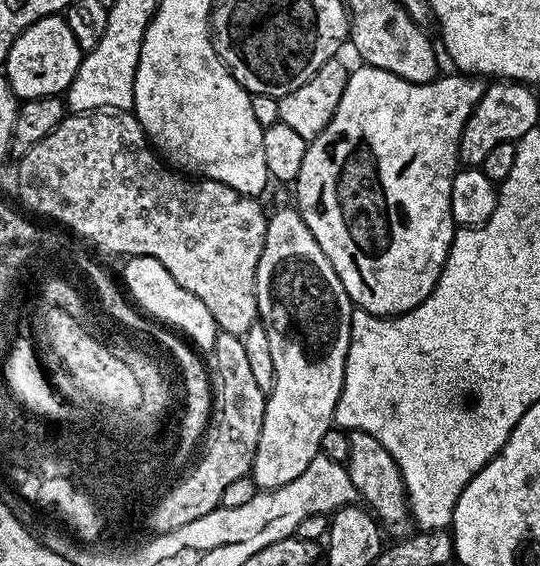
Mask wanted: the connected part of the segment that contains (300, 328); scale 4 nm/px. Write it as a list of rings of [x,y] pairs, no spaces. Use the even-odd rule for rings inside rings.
[[[294,208],[279,210],[268,217],[265,248],[257,262],[255,291],[258,321],[265,328],[265,336],[269,336],[269,352],[273,356],[275,373],[275,383],[267,394],[261,440],[250,473],[256,487],[265,491],[277,490],[297,480],[311,461],[320,457],[321,436],[332,429],[337,400],[343,391],[353,303],[345,292],[345,284],[341,284],[337,272],[333,272],[333,264],[329,264],[325,252],[321,252],[321,244],[313,240],[313,232],[309,232],[305,220]]]

